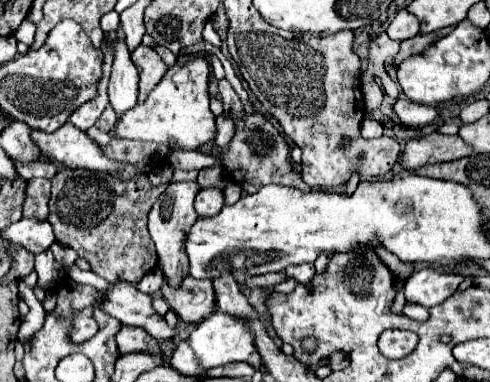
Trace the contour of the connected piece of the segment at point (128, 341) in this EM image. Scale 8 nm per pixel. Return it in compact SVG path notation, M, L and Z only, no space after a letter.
M122 326L116 340L118 340L118 348L120 348L122 354L146 352L146 354L152 354L152 356L160 356L162 366L168 364L168 357L162 353L160 344L152 336L146 336L146 332L142 332L142 328L126 328L126 326Z

